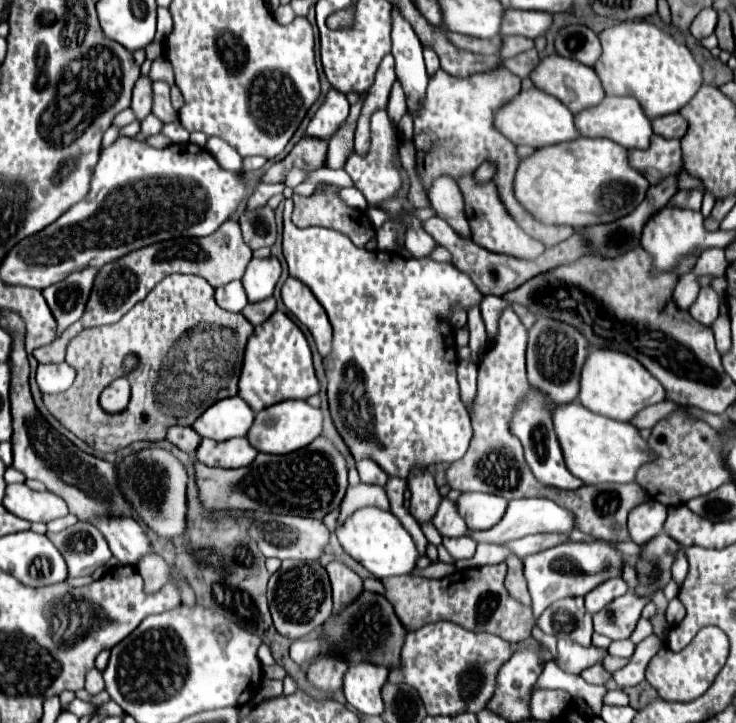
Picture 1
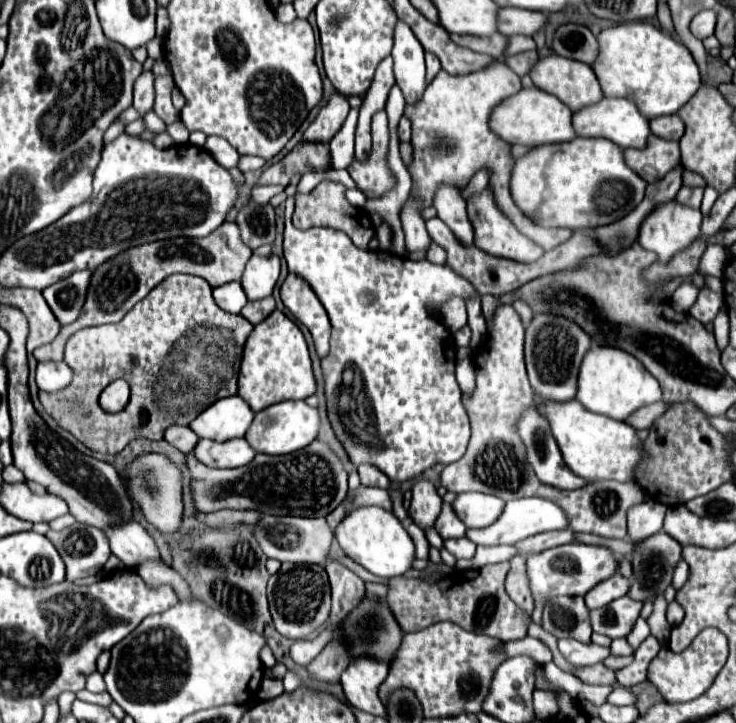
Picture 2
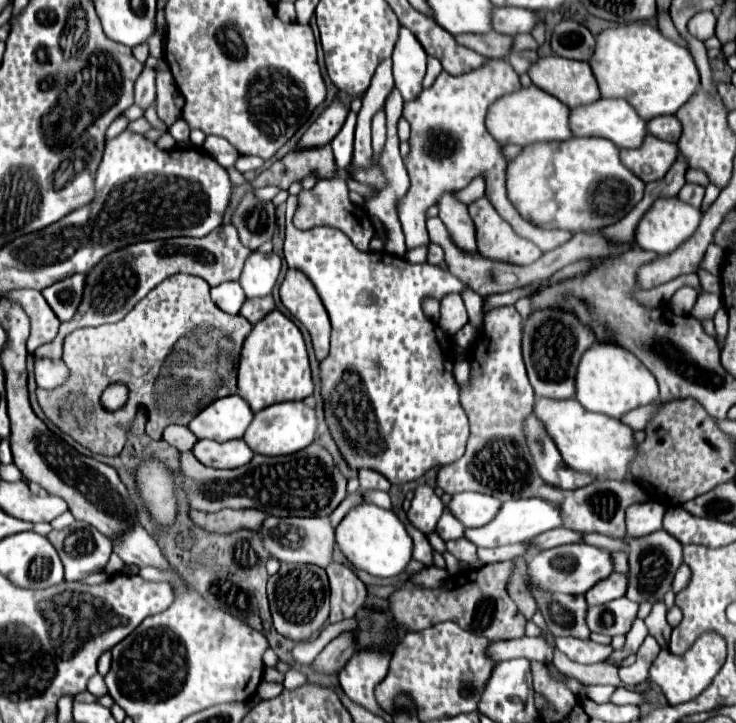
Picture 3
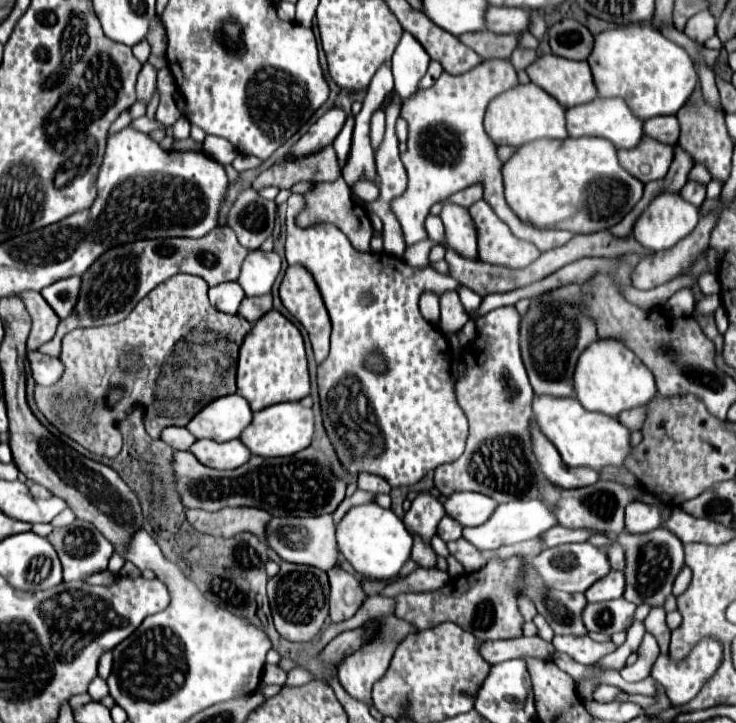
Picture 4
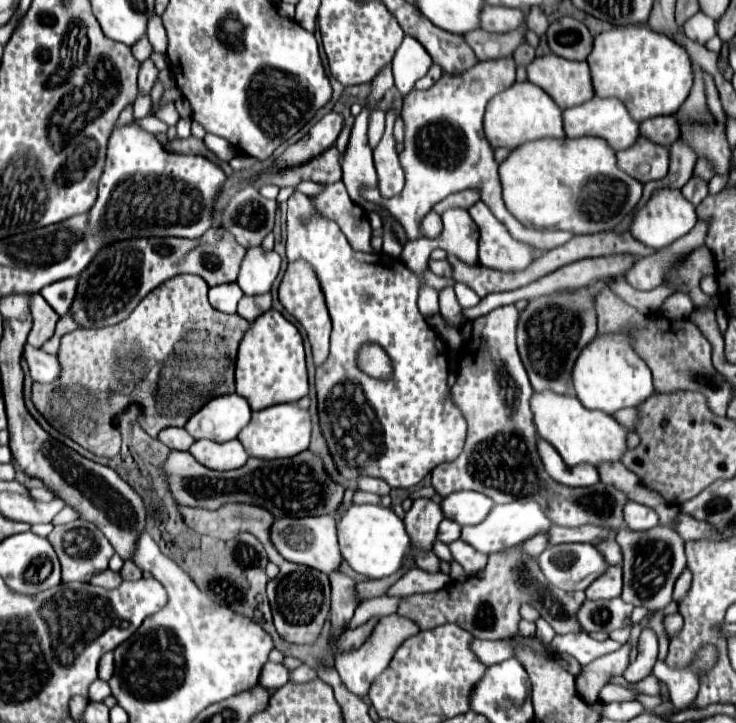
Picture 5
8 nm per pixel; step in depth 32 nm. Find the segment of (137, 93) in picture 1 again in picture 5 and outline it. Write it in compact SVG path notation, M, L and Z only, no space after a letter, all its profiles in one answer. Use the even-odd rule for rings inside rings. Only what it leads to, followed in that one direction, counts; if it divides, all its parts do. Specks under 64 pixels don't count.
M148 58L148 60L144 60L142 64L140 64L140 74L138 74L138 88L142 90L142 92L150 92L152 90L152 84L156 82L156 78L158 78L158 68L154 66L154 62Z

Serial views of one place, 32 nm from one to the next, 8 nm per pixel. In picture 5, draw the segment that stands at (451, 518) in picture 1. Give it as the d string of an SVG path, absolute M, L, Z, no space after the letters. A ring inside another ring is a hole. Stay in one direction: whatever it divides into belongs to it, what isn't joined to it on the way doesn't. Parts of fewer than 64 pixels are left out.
M444 518L440 522L440 528L438 528L438 540L444 542L444 544L450 544L450 542L454 542L458 538L460 538L460 524L456 524L454 520Z

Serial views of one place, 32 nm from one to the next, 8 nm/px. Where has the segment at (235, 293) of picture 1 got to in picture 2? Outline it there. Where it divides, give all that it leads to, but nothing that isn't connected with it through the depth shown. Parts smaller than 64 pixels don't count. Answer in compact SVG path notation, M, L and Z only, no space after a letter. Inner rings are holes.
M230 282L230 284L218 286L212 290L212 296L214 296L214 302L230 314L240 314L242 306L248 302L240 282Z

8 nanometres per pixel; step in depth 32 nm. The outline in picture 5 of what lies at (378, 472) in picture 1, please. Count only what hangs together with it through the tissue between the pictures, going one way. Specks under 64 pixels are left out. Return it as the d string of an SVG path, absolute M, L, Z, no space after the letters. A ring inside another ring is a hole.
M360 478L358 486L364 492L374 492L374 494L380 494L380 496L386 496L390 492L390 486L384 484L384 480L376 480L376 478Z

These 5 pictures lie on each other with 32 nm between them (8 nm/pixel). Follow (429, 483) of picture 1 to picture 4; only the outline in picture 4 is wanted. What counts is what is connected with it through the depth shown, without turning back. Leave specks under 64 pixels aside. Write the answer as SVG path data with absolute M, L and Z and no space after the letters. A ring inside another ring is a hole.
M420 494L412 502L412 508L406 512L404 524L406 524L406 528L408 528L408 532L412 536L416 534L420 540L430 544L430 540L436 534L436 526L442 520L442 516L444 516L442 504L430 494Z

